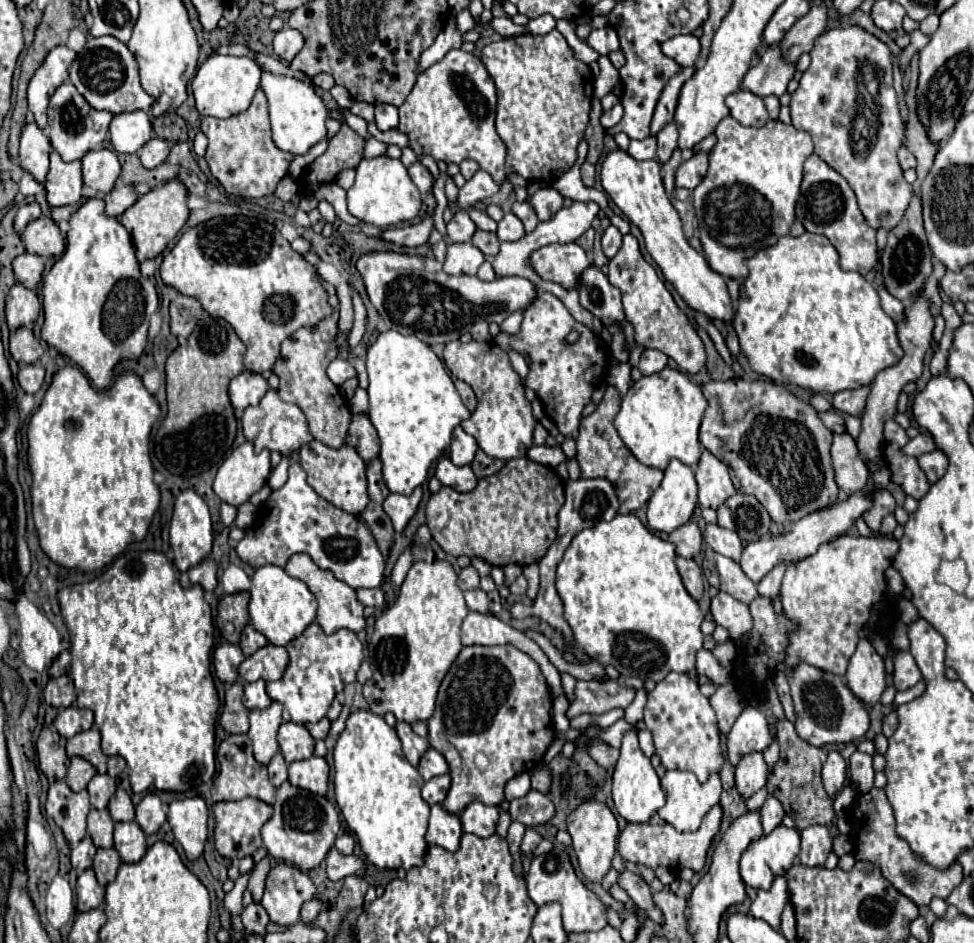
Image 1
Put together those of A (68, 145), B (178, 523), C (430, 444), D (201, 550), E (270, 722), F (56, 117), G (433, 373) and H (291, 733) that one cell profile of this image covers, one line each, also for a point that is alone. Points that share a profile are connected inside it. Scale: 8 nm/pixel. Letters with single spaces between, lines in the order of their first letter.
A F
B D
C G
E
H

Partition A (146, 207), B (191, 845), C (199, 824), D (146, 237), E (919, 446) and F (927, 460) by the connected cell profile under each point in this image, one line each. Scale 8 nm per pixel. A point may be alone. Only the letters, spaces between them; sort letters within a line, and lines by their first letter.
A D
B C
E
F

